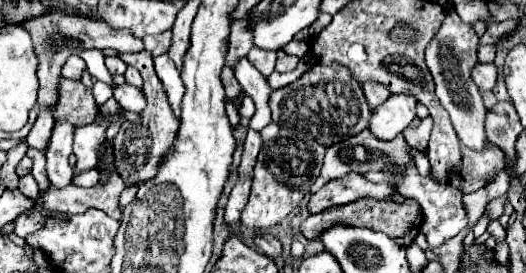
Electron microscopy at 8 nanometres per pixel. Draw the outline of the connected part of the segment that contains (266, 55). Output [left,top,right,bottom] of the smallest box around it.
[247,46,276,77]

